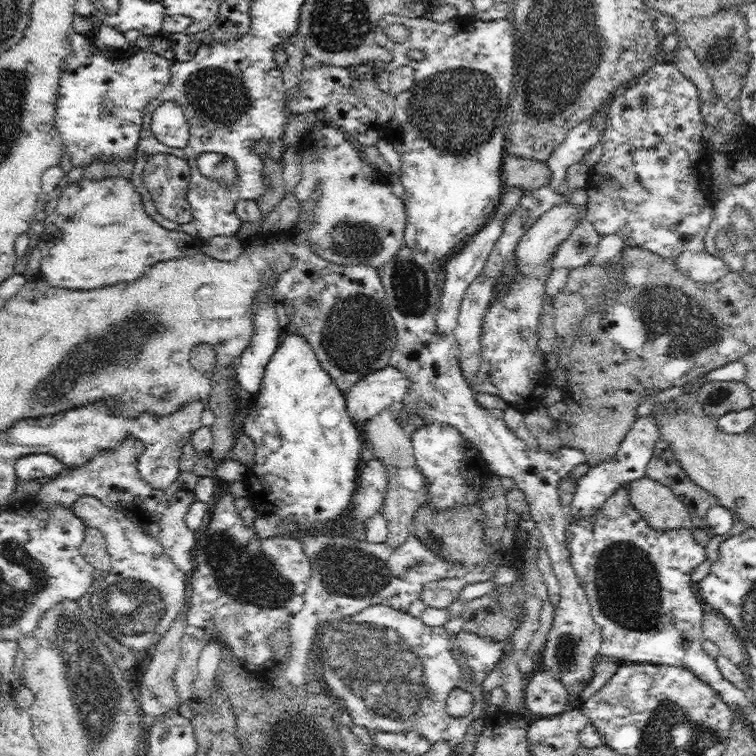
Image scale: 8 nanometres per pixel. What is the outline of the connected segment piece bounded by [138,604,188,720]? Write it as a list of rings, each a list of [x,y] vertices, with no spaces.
[[[188,604],[178,612],[178,616],[172,620],[170,628],[164,632],[164,635],[155,647],[150,651],[152,659],[150,660],[150,666],[148,666],[148,672],[144,674],[144,677],[140,682],[140,699],[138,701],[140,711],[142,712],[146,720],[156,717],[166,717],[170,715],[171,710],[179,710],[180,700],[173,678],[175,669],[180,662],[180,652],[182,650],[182,636],[184,636],[184,628],[187,623]]]

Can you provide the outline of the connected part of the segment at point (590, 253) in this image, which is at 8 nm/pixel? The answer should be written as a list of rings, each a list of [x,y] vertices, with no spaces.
[[[586,218],[580,220],[572,235],[556,248],[550,260],[550,267],[554,270],[588,265],[589,260],[596,254],[601,238]]]

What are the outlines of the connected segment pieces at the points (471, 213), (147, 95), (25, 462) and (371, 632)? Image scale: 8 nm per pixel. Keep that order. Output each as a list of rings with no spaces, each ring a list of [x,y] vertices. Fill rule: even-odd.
[[[384,14],[376,26],[376,42],[386,42],[384,30],[389,24],[407,26],[410,35],[405,42],[393,45],[393,59],[376,77],[378,86],[388,93],[388,76],[401,65],[411,66],[415,79],[408,90],[393,96],[395,115],[381,130],[382,138],[390,142],[400,155],[402,174],[399,179],[406,190],[403,202],[407,220],[416,227],[417,249],[432,259],[446,260],[446,256],[455,253],[488,224],[501,204],[501,174],[508,123],[506,116],[509,117],[506,108],[514,82],[514,25],[510,19],[485,21],[474,15],[458,14],[448,22],[439,23],[427,16],[408,18]],[[409,48],[424,52],[424,59],[408,59],[406,50]]]
[[[76,32],[68,34],[68,42],[70,54],[64,61],[55,114],[55,123],[65,146],[65,154],[70,157],[74,167],[82,168],[94,160],[132,159],[136,155],[136,146],[143,127],[144,109],[168,88],[173,60],[152,51],[136,50],[128,53],[98,48],[88,36]]]
[[[29,454],[16,460],[14,472],[17,480],[38,480],[54,477],[64,469],[62,461],[51,454]]]
[[[381,604],[366,607],[349,619],[324,624],[324,627],[318,632],[316,640],[317,648],[320,648],[318,655],[321,658],[321,675],[328,689],[342,700],[345,711],[350,714],[352,725],[363,726],[374,732],[378,730],[384,732],[412,730],[424,735],[431,744],[438,740],[445,740],[450,748],[455,750],[462,745],[468,726],[483,715],[482,686],[484,680],[509,650],[507,642],[487,640],[478,633],[463,630],[453,638],[443,626],[425,625],[420,615],[415,615],[412,611],[400,612],[389,605]],[[453,647],[460,653],[464,653],[466,664],[474,674],[470,683],[463,679],[459,663],[451,652]],[[456,688],[469,692],[473,695],[474,700],[472,712],[466,716],[460,716],[460,718],[454,718],[446,711],[448,694]]]

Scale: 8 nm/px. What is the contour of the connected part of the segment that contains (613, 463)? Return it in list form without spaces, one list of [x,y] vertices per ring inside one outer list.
[[[654,415],[638,417],[636,422],[629,428],[624,441],[620,444],[620,449],[615,456],[590,467],[589,471],[577,480],[576,490],[571,504],[567,507],[571,520],[583,519],[593,515],[605,502],[616,488],[627,486],[628,483],[642,478],[646,474],[646,466],[652,458],[653,449],[658,440],[661,440],[660,431],[656,427]]]

